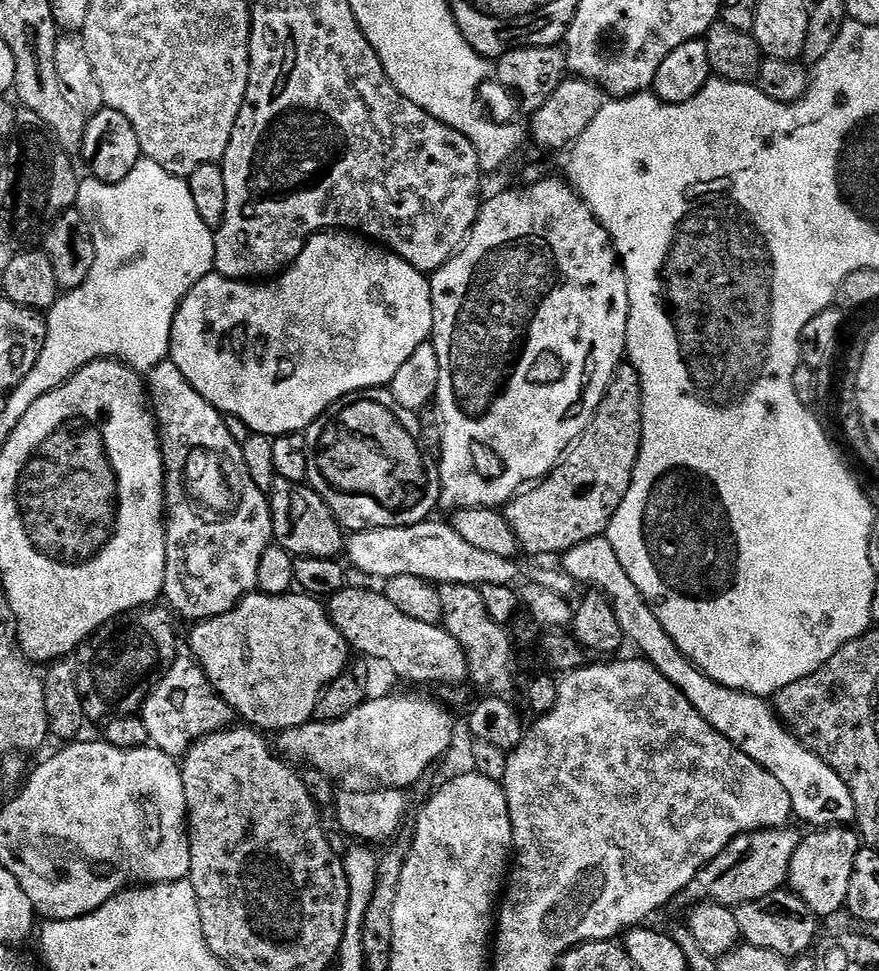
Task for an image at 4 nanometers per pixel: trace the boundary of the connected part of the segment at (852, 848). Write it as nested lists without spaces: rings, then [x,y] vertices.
[[[837,826],[835,828],[817,828],[809,831],[809,836],[805,835],[800,841],[798,850],[794,850],[794,858],[790,862],[790,870],[788,871],[787,887],[795,892],[798,898],[802,898],[802,902],[806,902],[806,906],[810,906],[810,910],[817,918],[824,918],[824,916],[832,916],[835,912],[843,913],[846,908],[846,894],[850,894],[850,874],[854,874],[854,858],[860,852],[862,847],[862,837],[855,827],[852,826]]]

